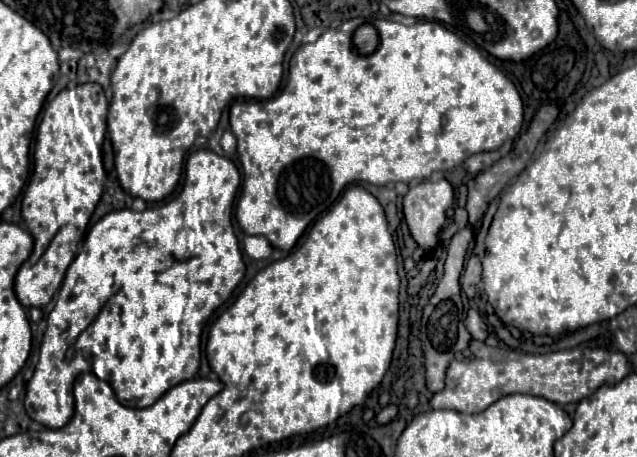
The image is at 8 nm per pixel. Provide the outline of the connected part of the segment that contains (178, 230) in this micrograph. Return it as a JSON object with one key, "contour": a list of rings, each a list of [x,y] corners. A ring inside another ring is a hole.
{"contour":[[[196,150],[194,154],[188,156],[186,160],[186,176],[184,176],[184,186],[180,190],[180,194],[176,198],[172,198],[170,202],[156,206],[156,208],[146,208],[144,212],[134,212],[134,210],[116,210],[106,214],[104,218],[100,218],[86,234],[80,252],[76,254],[74,262],[70,264],[66,278],[62,282],[62,288],[58,292],[54,310],[48,314],[46,320],[46,330],[44,330],[44,338],[42,338],[42,346],[40,346],[40,360],[36,364],[34,376],[28,380],[26,384],[26,398],[24,398],[24,408],[28,412],[28,416],[36,422],[40,422],[46,428],[62,428],[74,412],[74,396],[72,393],[73,384],[78,374],[92,370],[100,380],[106,378],[118,400],[126,400],[136,404],[138,408],[146,408],[152,406],[168,388],[176,386],[182,380],[190,380],[196,376],[199,370],[201,359],[201,339],[202,330],[206,320],[210,318],[210,314],[214,312],[214,308],[218,308],[220,304],[225,303],[233,294],[234,288],[238,286],[238,282],[244,276],[244,262],[242,262],[242,252],[238,246],[238,240],[232,232],[230,226],[230,218],[232,218],[232,204],[234,204],[234,196],[238,192],[240,186],[240,172],[234,166],[232,160],[214,154],[212,150]]]}

